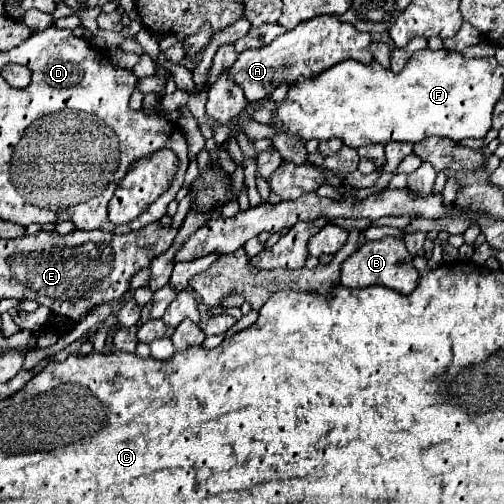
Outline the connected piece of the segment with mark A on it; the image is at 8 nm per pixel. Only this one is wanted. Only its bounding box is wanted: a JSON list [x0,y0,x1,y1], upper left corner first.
[229,16,373,100]

